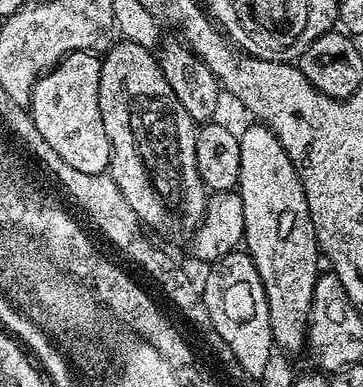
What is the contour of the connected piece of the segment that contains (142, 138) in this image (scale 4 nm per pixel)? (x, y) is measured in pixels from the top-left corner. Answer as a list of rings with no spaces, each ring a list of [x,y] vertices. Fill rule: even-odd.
[[[128,41],[114,42],[101,59],[99,113],[109,138],[107,175],[121,190],[126,208],[137,213],[140,222],[148,227],[153,223],[153,207],[161,207],[161,203],[153,203],[153,199],[145,199],[148,149],[157,147],[157,135],[185,135],[185,147],[189,147],[189,155],[195,155],[195,122],[171,91],[158,56],[150,48]]]

